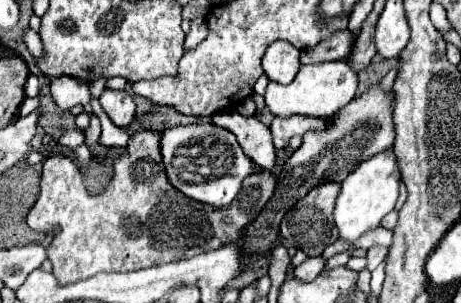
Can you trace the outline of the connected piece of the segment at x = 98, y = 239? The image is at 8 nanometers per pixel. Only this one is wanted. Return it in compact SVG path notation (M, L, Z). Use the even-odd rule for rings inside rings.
M144 131L130 137L126 153L114 161L110 185L96 197L86 193L80 169L70 157L50 155L42 169L36 219L58 221L60 231L48 247L48 261L52 263L56 281L68 285L102 271L138 271L168 261L192 259L234 243L266 207L274 193L274 185L276 179L268 173L254 175L252 179L248 177L242 183L240 195L224 209L188 199L168 183L160 159L160 137ZM120 215L124 215L124 219L120 219Z

